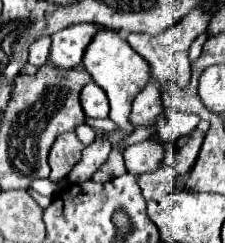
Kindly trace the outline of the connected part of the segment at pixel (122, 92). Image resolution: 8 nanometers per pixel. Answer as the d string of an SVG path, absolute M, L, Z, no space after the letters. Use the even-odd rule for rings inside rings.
M100 31L88 45L82 65L92 75L92 79L106 91L106 95L110 99L110 119L120 127L118 133L110 133L110 143L116 145L118 141L122 141L124 137L128 137L134 131L134 127L128 121L128 115L130 115L134 97L150 81L150 65L116 31Z

